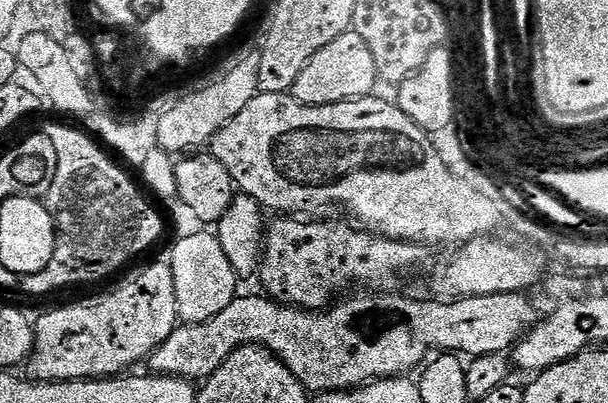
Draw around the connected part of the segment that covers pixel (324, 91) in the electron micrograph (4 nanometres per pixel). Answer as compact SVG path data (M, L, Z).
M354 29L342 32L338 40L330 40L326 48L321 48L306 60L306 68L294 80L294 88L291 90L292 97L307 106L321 106L322 104L338 104L355 98L366 98L373 93L372 90L378 83L374 55L366 45L366 40L358 36Z

